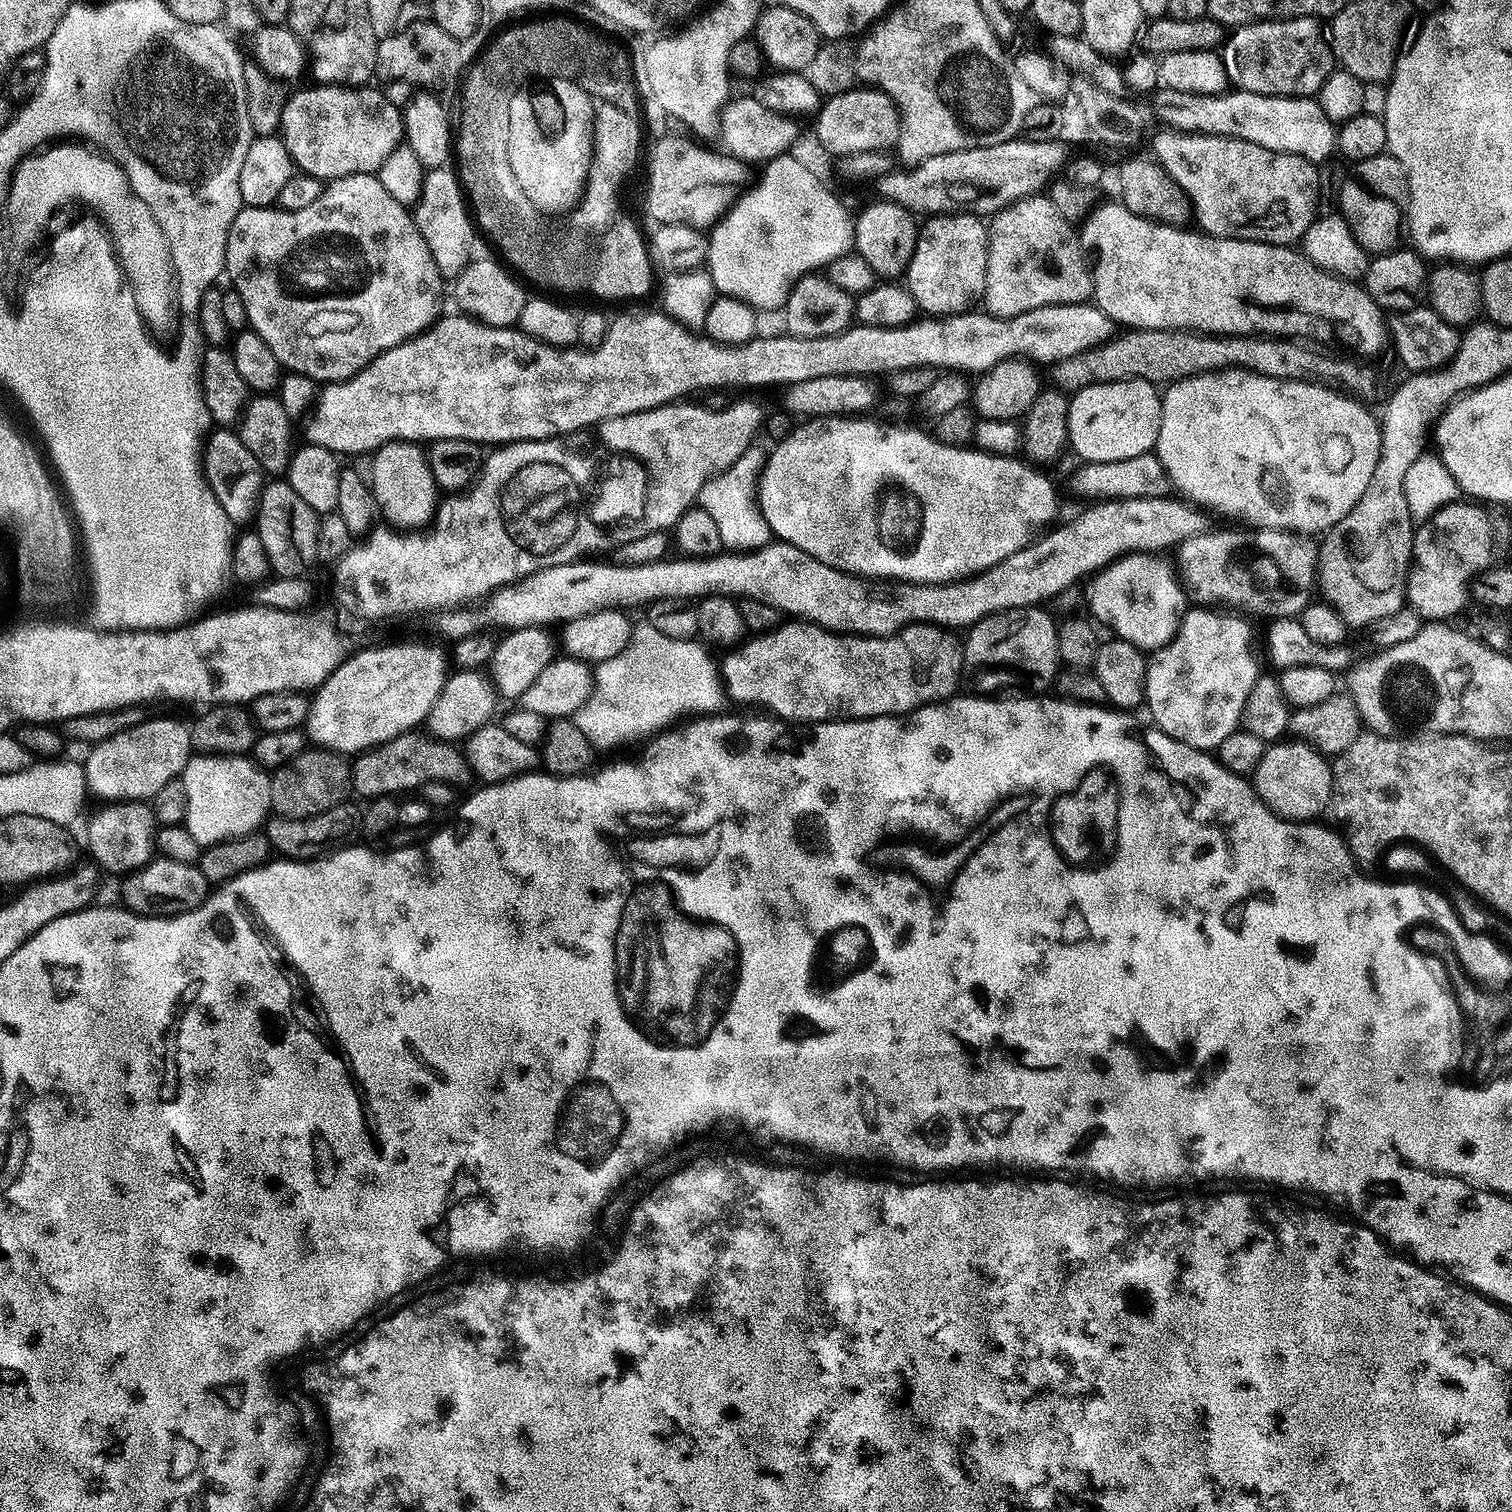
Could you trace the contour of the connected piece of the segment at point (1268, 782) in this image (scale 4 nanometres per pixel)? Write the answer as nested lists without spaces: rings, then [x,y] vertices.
[[[1288,738],[1265,747],[1262,762],[1258,762],[1252,771],[1250,783],[1257,798],[1281,820],[1312,822],[1319,817],[1316,816],[1319,812],[1321,815],[1327,809],[1332,796],[1332,766],[1329,757],[1321,755],[1309,744]]]

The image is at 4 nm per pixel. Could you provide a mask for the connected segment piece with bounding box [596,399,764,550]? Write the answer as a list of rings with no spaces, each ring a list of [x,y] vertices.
[[[737,399],[726,410],[716,411],[699,403],[688,403],[692,402],[664,404],[652,408],[652,414],[644,411],[644,416],[639,412],[619,415],[597,425],[596,432],[608,446],[636,450],[650,470],[642,514],[638,519],[609,525],[604,536],[609,550],[645,534],[673,529],[682,514],[693,507],[705,482],[732,466],[753,445],[753,438],[764,422],[761,408],[750,400]]]

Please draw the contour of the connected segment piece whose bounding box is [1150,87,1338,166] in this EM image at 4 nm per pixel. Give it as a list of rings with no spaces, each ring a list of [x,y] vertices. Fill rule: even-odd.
[[[1161,87],[1151,97],[1151,115],[1161,120],[1165,129],[1190,132],[1193,136],[1229,136],[1242,142],[1254,142],[1271,152],[1298,154],[1317,166],[1333,159],[1337,151],[1337,125],[1322,114],[1319,99],[1306,96],[1267,96],[1229,90],[1218,96],[1182,94],[1182,90]]]

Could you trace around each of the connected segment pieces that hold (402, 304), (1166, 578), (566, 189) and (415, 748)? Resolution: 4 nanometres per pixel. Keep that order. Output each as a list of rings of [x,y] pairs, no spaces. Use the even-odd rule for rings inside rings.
[[[371,172],[343,176],[331,181],[321,191],[320,197],[310,202],[310,206],[305,206],[302,210],[281,212],[275,207],[250,208],[245,206],[241,208],[226,238],[224,272],[232,279],[231,287],[238,294],[238,298],[242,298],[242,306],[246,306],[248,328],[256,332],[258,338],[262,338],[262,342],[270,346],[270,350],[274,350],[274,358],[278,358],[281,369],[306,374],[317,382],[348,380],[354,374],[361,372],[367,364],[374,362],[374,358],[378,358],[386,350],[414,339],[421,332],[427,332],[441,315],[440,295],[443,292],[445,295],[446,292],[445,281],[440,275],[438,266],[434,266],[430,246],[426,246],[413,213],[405,205],[395,201],[393,196],[387,192],[386,186],[382,186],[379,175]]]
[[[1132,552],[1087,581],[1088,608],[1093,612],[1095,623],[1113,628],[1119,639],[1141,650],[1155,650],[1170,643],[1186,611],[1184,588],[1175,569],[1168,566],[1164,558],[1150,552]],[[1104,591],[1108,591],[1108,596]]]
[[[550,80],[543,86],[513,92],[510,102],[509,158],[510,167],[522,186],[522,194],[545,214],[564,214],[580,203],[588,185],[592,160],[592,118],[594,101],[574,82]]]
[[[415,731],[405,732],[403,736],[395,736],[392,740],[380,744],[376,748],[369,748],[361,752],[351,761],[353,793],[375,798],[378,796],[392,796],[396,792],[408,794],[411,790],[418,790],[426,782],[444,782],[453,786],[473,783],[472,768],[466,762],[463,751],[455,743],[421,736]]]

